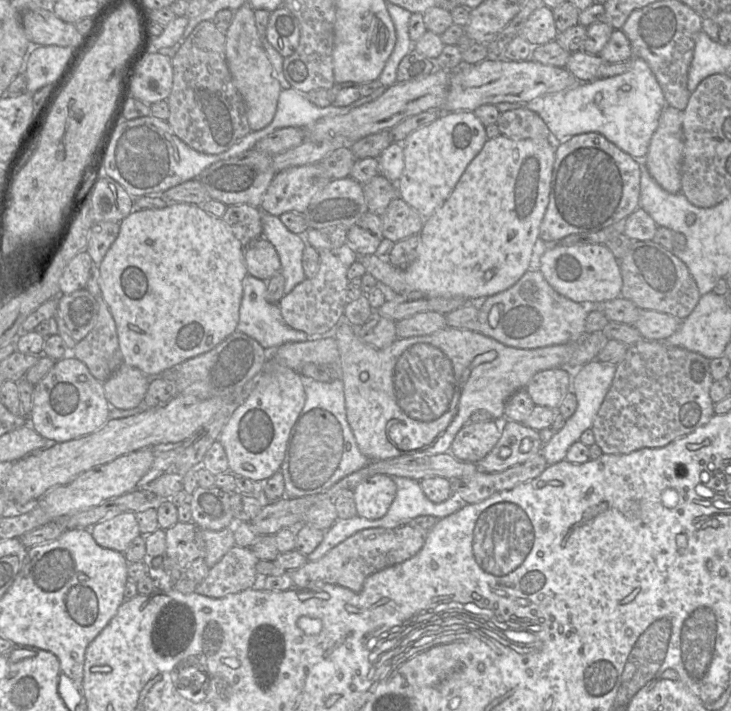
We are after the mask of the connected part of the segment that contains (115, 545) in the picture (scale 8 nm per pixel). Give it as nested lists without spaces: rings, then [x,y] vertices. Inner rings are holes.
[[[122,512],[109,516],[90,529],[95,542],[102,548],[124,553],[140,534],[136,513]]]

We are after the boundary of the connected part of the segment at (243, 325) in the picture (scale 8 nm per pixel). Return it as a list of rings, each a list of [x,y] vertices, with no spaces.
[[[247,275],[243,280],[243,297],[240,305],[240,316],[237,331],[255,339],[270,353],[279,346],[289,342],[305,342],[307,334],[291,328],[283,319],[278,304],[270,303],[266,299],[267,281]]]

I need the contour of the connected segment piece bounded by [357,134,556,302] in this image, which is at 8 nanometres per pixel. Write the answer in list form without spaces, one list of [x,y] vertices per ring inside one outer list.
[[[501,134],[495,138],[487,138],[483,148],[469,163],[447,200],[429,218],[425,218],[424,225],[419,233],[420,241],[417,247],[417,257],[413,262],[411,262],[405,269],[401,269],[392,265],[389,261],[383,261],[375,254],[359,255],[357,261],[363,264],[367,271],[366,273],[371,274],[381,286],[387,286],[397,294],[419,291],[431,296],[441,296],[443,298],[463,297],[468,300],[473,300],[474,302],[480,302],[489,296],[507,290],[513,286],[526,271],[528,271],[535,243],[536,248],[540,247],[543,243],[539,238],[539,230],[549,204],[551,180],[555,161],[555,146],[553,141],[548,141],[546,139],[514,140]]]

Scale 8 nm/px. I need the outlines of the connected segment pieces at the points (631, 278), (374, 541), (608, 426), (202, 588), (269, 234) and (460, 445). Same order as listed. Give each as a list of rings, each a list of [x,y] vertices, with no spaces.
[[[653,240],[633,241],[619,262],[622,275],[621,296],[640,309],[662,312],[684,320],[698,304],[701,295],[688,267]]]
[[[420,516],[394,528],[361,530],[338,544],[319,560],[308,561],[301,568],[295,570],[292,574],[293,588],[320,588],[332,584],[360,592],[364,581],[369,576],[402,563],[417,554],[437,522],[438,519],[433,516]]]
[[[642,339],[641,341],[628,346],[624,358],[616,366],[616,372],[611,387],[591,427],[595,436],[595,443],[601,448],[604,454],[628,454],[641,448],[666,446],[670,442],[686,436],[706,424],[715,414],[715,403],[711,400],[710,397],[710,388],[714,382],[714,379],[710,373],[709,365],[710,360],[703,355],[697,352],[686,350],[684,348],[667,345],[662,341],[649,341]]]
[[[235,545],[210,568],[195,592],[212,598],[222,598],[251,588],[257,578],[258,561],[249,547]]]
[[[262,211],[262,235],[276,249],[280,262],[281,273],[285,278],[284,295],[305,280],[302,257],[307,243],[303,235],[291,232],[280,220]]]
[[[501,421],[469,422],[455,436],[450,453],[460,461],[478,463],[501,437]]]

